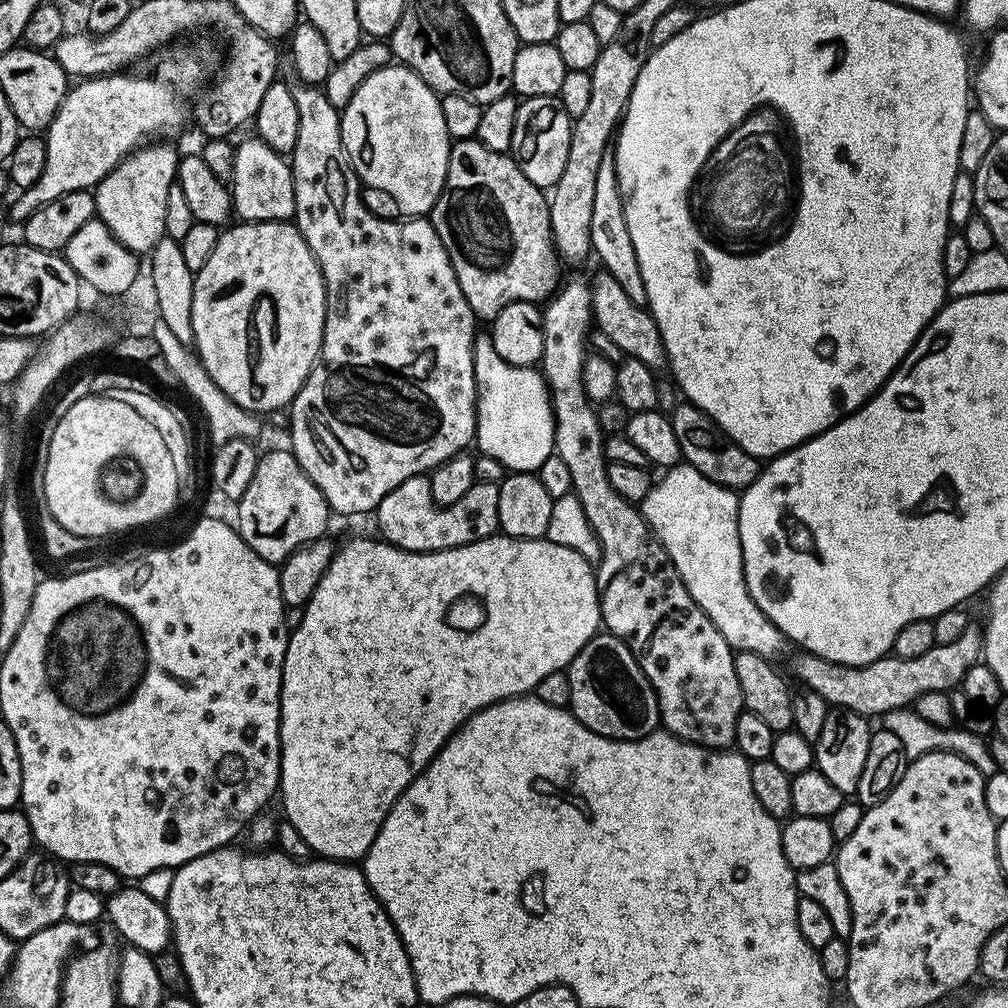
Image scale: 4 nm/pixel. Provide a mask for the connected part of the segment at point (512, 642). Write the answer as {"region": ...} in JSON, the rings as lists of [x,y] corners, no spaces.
{"region":[[[493,534],[472,544],[444,548],[440,552],[407,552],[383,538],[348,540],[339,545],[336,557],[318,582],[314,594],[302,609],[300,625],[291,629],[284,655],[280,687],[280,786],[284,813],[294,830],[306,838],[317,857],[345,862],[360,862],[370,850],[380,824],[394,802],[422,774],[422,770],[442,750],[442,746],[476,712],[499,700],[531,693],[546,674],[562,672],[572,659],[597,635],[601,627],[600,595],[596,589],[593,565],[582,554],[546,538],[519,540]]]}

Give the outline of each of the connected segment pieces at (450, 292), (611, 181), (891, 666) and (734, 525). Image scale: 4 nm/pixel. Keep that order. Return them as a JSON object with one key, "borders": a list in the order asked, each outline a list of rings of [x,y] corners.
{"borders":[[[[296,82],[291,85],[294,94],[294,106],[298,106],[298,142],[290,154],[292,165],[292,181],[294,182],[294,202],[296,228],[306,238],[306,246],[314,254],[318,266],[322,270],[324,289],[326,290],[326,318],[322,346],[317,362],[307,376],[306,382],[300,388],[300,393],[292,399],[290,405],[290,424],[292,420],[292,444],[290,451],[296,456],[298,466],[306,470],[310,482],[322,490],[329,509],[333,513],[341,512],[344,516],[352,516],[355,512],[371,513],[382,502],[390,490],[394,490],[406,478],[424,476],[431,473],[442,462],[451,456],[461,455],[467,444],[471,445],[476,439],[476,379],[474,378],[474,362],[472,361],[472,345],[478,335],[477,317],[472,315],[470,306],[462,294],[462,286],[458,286],[458,278],[454,274],[454,266],[446,254],[446,246],[442,246],[442,238],[434,230],[431,219],[428,218],[396,218],[400,220],[383,220],[375,216],[364,205],[360,197],[362,185],[342,142],[340,129],[341,109],[330,106],[330,98],[326,98],[323,87],[315,84]]],[[[611,151],[602,154],[602,166],[598,169],[594,189],[594,206],[590,217],[590,238],[595,259],[600,259],[599,267],[614,274],[618,286],[626,290],[630,302],[647,305],[646,286],[642,282],[642,270],[638,270],[638,254],[634,254],[634,242],[630,242],[630,230],[626,230],[626,214],[622,194],[618,186],[616,157]]],[[[969,626],[955,642],[937,644],[919,658],[898,658],[891,654],[869,664],[839,664],[813,652],[801,651],[792,664],[792,672],[803,687],[815,690],[832,708],[845,708],[859,716],[883,718],[887,712],[915,705],[918,697],[931,692],[951,693],[959,689],[970,666],[981,663],[982,632]]],[[[683,462],[661,476],[638,507],[666,554],[670,554],[690,598],[718,626],[718,634],[733,650],[776,658],[786,645],[786,637],[758,610],[746,586],[739,495],[731,488],[718,486],[718,482],[710,482],[694,466]]]]}

